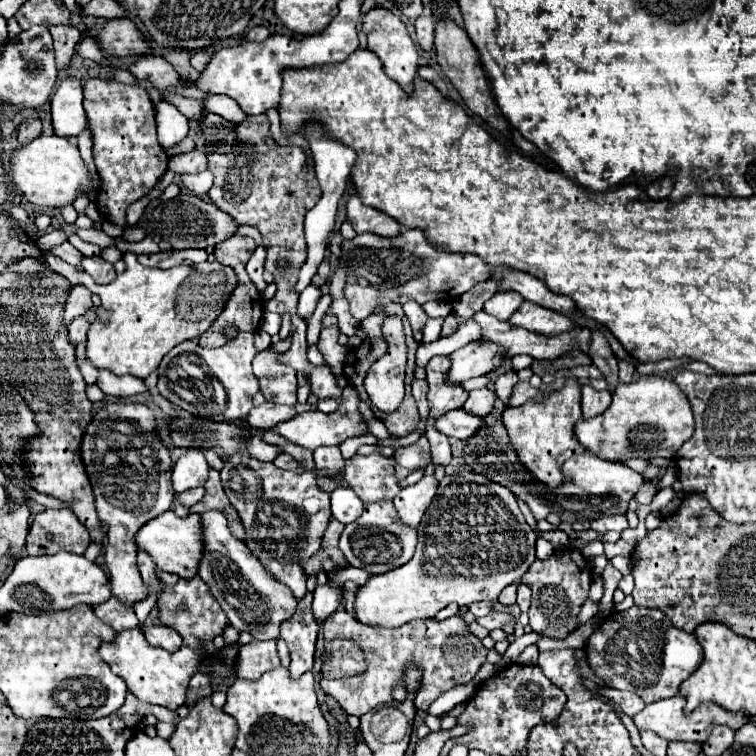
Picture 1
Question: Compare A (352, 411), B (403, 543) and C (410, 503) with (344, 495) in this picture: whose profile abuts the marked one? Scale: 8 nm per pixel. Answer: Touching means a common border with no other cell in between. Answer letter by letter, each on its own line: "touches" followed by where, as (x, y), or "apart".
A: apart
B: touches (357, 518)
C: apart

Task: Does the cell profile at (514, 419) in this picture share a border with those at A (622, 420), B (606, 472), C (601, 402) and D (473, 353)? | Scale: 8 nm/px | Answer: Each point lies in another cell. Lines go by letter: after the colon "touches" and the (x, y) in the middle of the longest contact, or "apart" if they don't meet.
A: touches (577, 436)
B: touches (530, 471)
C: touches (580, 403)
D: apart

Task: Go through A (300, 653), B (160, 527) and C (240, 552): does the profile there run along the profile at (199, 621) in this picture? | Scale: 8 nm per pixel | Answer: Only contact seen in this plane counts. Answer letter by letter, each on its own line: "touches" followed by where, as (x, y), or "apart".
A: apart
B: touches (189, 579)
C: touches (215, 598)

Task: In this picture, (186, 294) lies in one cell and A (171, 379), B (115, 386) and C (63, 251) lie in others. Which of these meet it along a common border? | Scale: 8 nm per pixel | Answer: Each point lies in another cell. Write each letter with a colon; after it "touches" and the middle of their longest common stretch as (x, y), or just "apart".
A: touches (171, 349)
B: touches (122, 375)
C: touches (65, 261)

